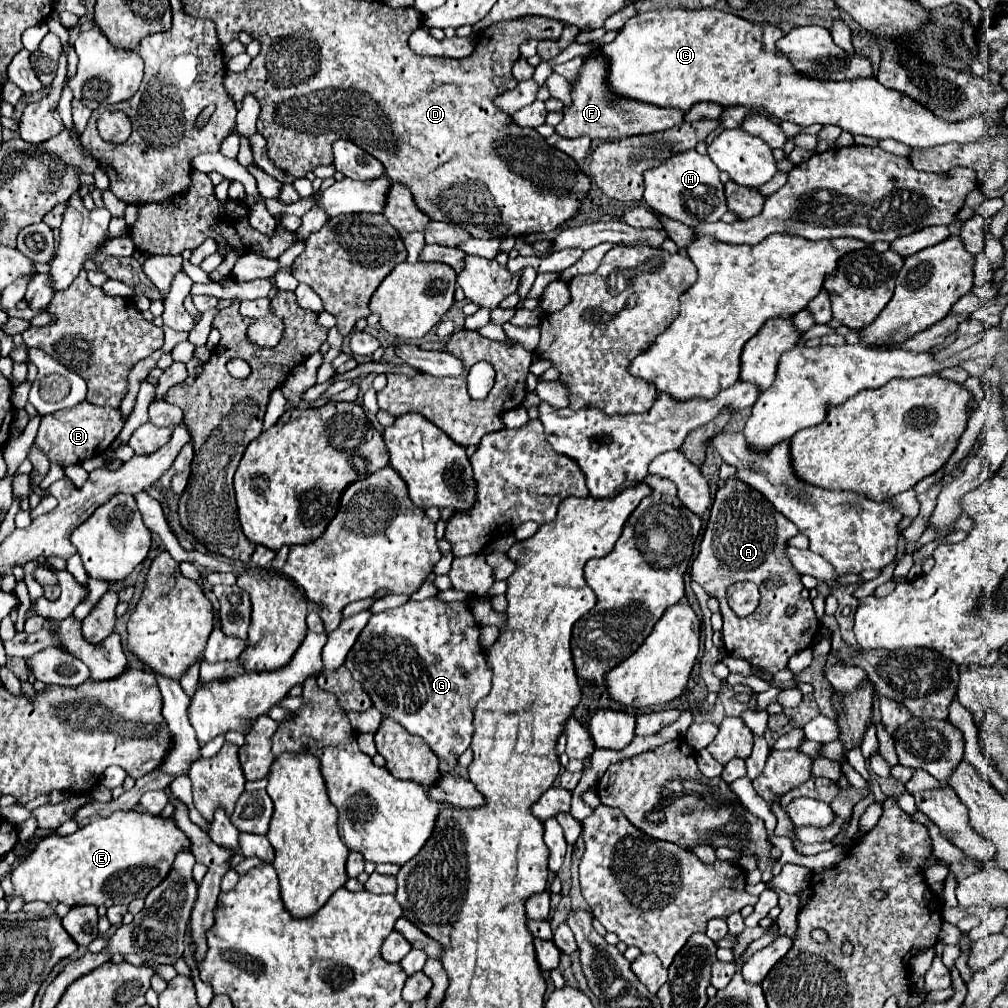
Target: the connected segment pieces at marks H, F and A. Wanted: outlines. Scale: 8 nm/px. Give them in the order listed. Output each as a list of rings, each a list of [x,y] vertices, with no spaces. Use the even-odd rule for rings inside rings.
[[[695,149],[673,155],[663,165],[645,173],[645,205],[689,227],[715,223],[727,211],[723,183],[719,181],[719,169],[707,155],[699,155]]]
[[[585,59],[585,67],[581,67],[581,79],[571,85],[571,105],[563,107],[563,121],[555,127],[555,131],[561,137],[583,137],[589,135],[591,139],[601,141],[613,141],[623,139],[631,135],[647,135],[655,131],[665,131],[669,127],[675,127],[677,123],[683,123],[683,111],[671,109],[671,107],[653,107],[649,103],[637,103],[637,99],[613,99],[609,91],[605,91],[605,59]]]
[[[731,477],[717,489],[711,515],[701,539],[701,551],[691,563],[691,579],[697,581],[709,597],[715,597],[721,605],[723,617],[723,647],[729,655],[747,659],[749,663],[775,673],[787,667],[793,653],[811,647],[819,633],[819,621],[815,617],[811,601],[801,597],[801,575],[793,571],[785,555],[789,537],[799,529],[781,515],[759,491],[741,483],[739,477]],[[737,581],[753,581],[761,591],[761,605],[745,619],[733,615],[727,605],[725,591]],[[795,605],[797,613],[787,617],[787,607]]]

